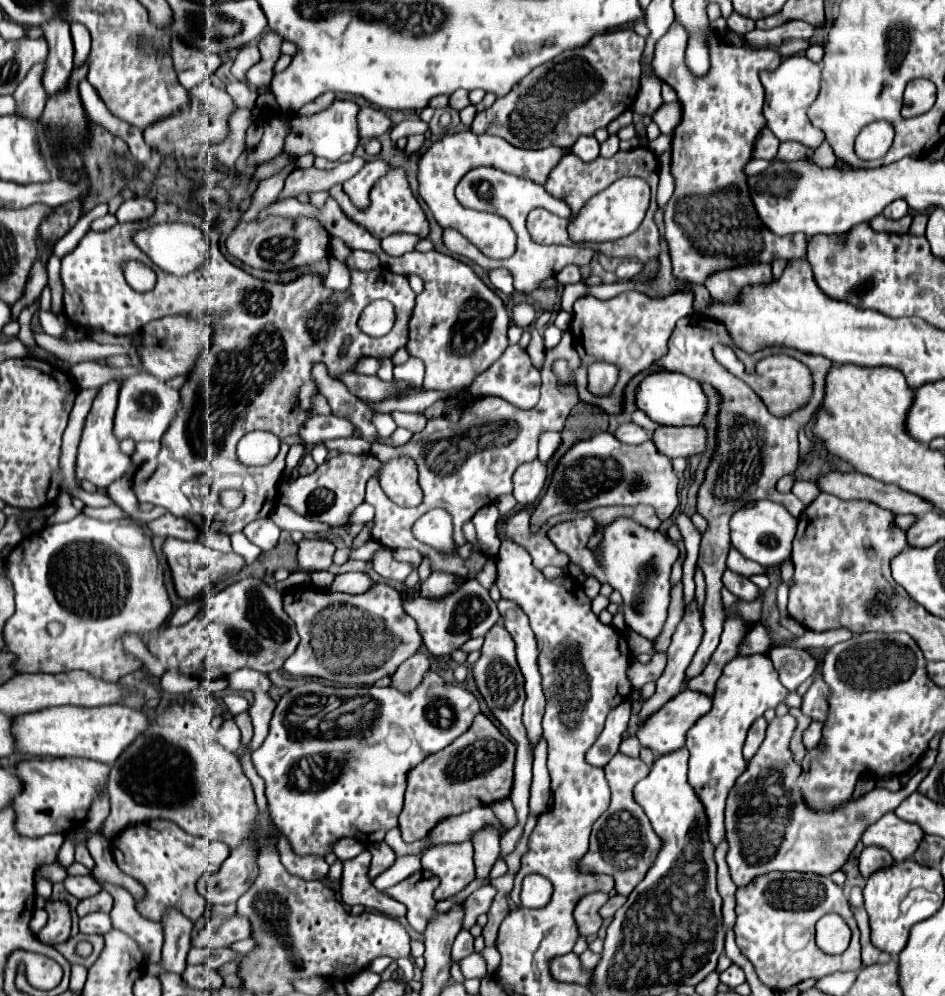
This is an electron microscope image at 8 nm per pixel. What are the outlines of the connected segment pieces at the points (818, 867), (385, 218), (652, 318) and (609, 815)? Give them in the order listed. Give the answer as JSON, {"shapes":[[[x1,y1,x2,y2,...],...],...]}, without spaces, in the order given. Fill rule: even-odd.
{"shapes":[[[776,716,766,728,766,738,758,752,748,760,744,774,736,778,732,790,728,792,726,842,730,850,726,854,726,862,738,888,768,872,812,872,830,876,840,870,850,858,862,832,915,792,929,772,919,770,898,792,874,788,860,798,850,798,844,806,836,806,830,812,816,812,804,802,802,792,796,786,802,766,792,758,788,748,794,730,794,716]],[[392,168,388,172,388,176,380,178,380,182,374,184,372,192,370,192,370,208,366,212,362,210,356,210,352,206,352,202,348,202,348,196,344,194,342,186,332,186,328,190,330,198,334,198,338,202,338,206,342,208,342,212,352,220,356,222,358,226,366,228,374,238,386,238,388,234,394,234,394,232,410,232,410,234,420,234,420,238,426,238,428,234,428,220,418,204,418,200,414,198,414,194,410,192,410,186,408,186,408,180,406,180,406,174,402,168]],[[636,290,622,292,614,296,612,300,598,300,588,294,574,302,574,318,570,328,574,336,578,338,578,354,582,360,582,372,594,362,610,362,618,368,618,382,614,390,608,396,602,396,600,400,596,400,600,408,604,408,606,412,620,410,622,390,626,382,668,352,666,342,676,322,694,312,692,304,694,304,694,292,676,292,672,296,654,300],[580,302,590,302,590,306,586,304,586,310,582,312]],[[616,752,616,756,604,766,606,780,612,790,612,802,610,808,594,822,592,834,590,834,590,850,586,858,580,862,580,870,608,874,614,878,614,890,620,896,628,896,638,882,646,876,648,868,654,864,658,852,660,852,660,838,652,830,644,810,634,802,632,788,636,782,640,782,648,774,648,766,640,758,630,758,622,752]]]}

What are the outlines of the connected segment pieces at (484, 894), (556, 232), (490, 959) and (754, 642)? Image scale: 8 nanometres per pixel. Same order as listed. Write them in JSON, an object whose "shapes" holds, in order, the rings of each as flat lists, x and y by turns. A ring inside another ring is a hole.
{"shapes":[[[484,884,472,896,468,896,468,900,464,904,464,906,468,906,466,916,464,916,464,928,472,928,476,924,476,918,480,914,486,914,494,896,496,896,496,888,492,884]],[[532,210,528,216,528,232,540,244,574,244,568,238,566,222,548,210]],[[485,947,480,953,486,960,488,975,493,976,501,961,499,952,495,947]],[[754,624,740,644,740,654,762,654,769,650,771,639,762,624]]]}

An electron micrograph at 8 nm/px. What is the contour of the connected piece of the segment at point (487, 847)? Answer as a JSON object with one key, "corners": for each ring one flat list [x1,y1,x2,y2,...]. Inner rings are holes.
{"corners":[[480,828,480,832,476,832,476,836,472,836,472,844,474,844,476,878,486,880,492,864,500,856,500,836,492,828]]}

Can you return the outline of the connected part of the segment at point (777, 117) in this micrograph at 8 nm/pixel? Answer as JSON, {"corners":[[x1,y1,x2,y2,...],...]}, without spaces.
{"corners":[[802,54,788,56,780,62,780,66,772,72,762,72,762,84,766,88,766,102,764,102,764,118,766,126,774,132,780,142,796,140,808,148,818,148,824,142,824,134,816,130,806,116,806,108,816,100,818,86,820,86,820,66,808,60]]}

